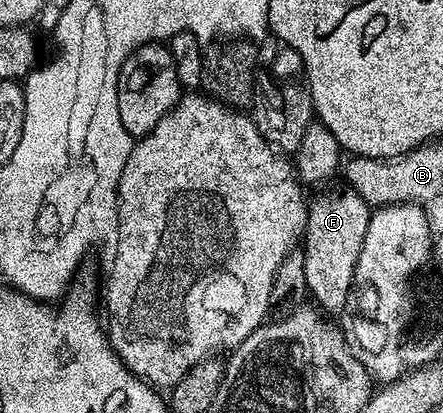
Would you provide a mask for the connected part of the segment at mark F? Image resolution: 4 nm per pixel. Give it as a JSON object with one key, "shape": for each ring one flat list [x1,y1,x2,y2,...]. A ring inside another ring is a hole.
{"shape":[[347,186,341,192,328,192,314,199,308,205,308,221,302,237,302,251,305,258,305,286,311,299,316,300,325,313,343,313,347,309,347,298,352,292,352,279,355,276,355,264,358,262,358,250,362,250,362,238,366,238,366,226,370,222,373,209,357,192]]}

